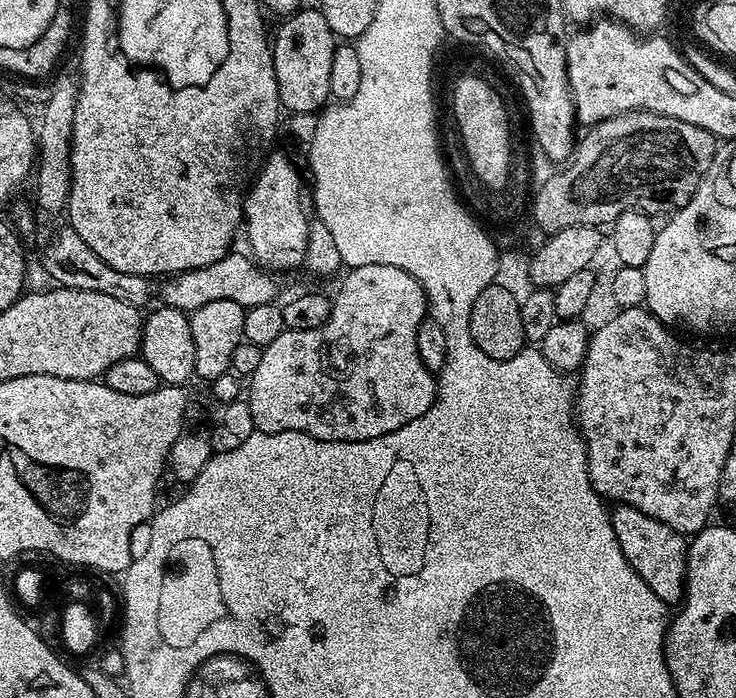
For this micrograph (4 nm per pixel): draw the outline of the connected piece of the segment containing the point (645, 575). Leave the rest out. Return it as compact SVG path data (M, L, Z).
M616 504L611 509L614 538L618 538L618 546L622 546L622 554L626 554L626 562L662 598L662 602L669 606L676 606L684 599L684 575L688 565L689 541L678 530L666 526L666 522L658 522L642 510L634 510L634 506Z

